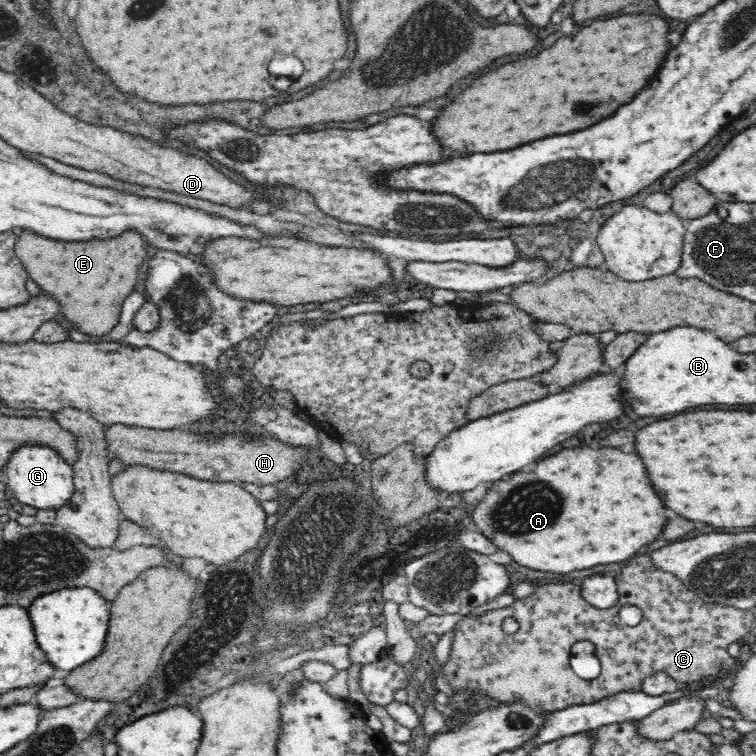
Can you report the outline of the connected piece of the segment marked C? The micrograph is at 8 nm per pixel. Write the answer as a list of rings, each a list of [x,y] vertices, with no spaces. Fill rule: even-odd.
[[[644,552],[644,554],[636,556],[636,558],[630,558],[628,564],[620,570],[620,574],[618,574],[614,580],[616,580],[616,586],[618,586],[618,588],[616,588],[616,604],[609,605],[608,608],[596,608],[595,606],[588,604],[588,602],[582,599],[578,586],[574,586],[574,584],[546,584],[546,586],[534,588],[534,592],[532,592],[530,596],[516,599],[510,606],[486,611],[479,617],[466,617],[464,620],[458,622],[454,628],[455,639],[451,645],[451,655],[444,666],[445,678],[452,687],[479,691],[498,701],[524,700],[527,701],[532,708],[551,709],[554,712],[572,705],[596,702],[596,700],[600,700],[600,698],[604,698],[604,696],[608,696],[608,694],[616,694],[622,691],[636,691],[642,680],[655,675],[656,673],[664,673],[664,675],[674,680],[676,684],[684,685],[702,682],[700,683],[702,686],[712,682],[720,682],[722,680],[726,680],[728,683],[730,682],[731,677],[734,676],[738,668],[736,667],[738,662],[736,662],[736,658],[728,653],[727,646],[734,641],[740,642],[744,635],[752,630],[752,625],[754,625],[754,615],[751,610],[740,610],[733,606],[724,606],[718,603],[705,603],[696,596],[696,593],[688,590],[682,580],[675,574],[672,574],[663,568],[658,568],[658,566],[654,564],[654,560],[652,560],[652,552]],[[626,604],[632,604],[632,606],[636,606],[636,608],[642,610],[642,619],[638,625],[628,626],[624,621],[620,620],[618,612],[620,612],[620,608],[624,608]],[[508,618],[514,618],[514,620],[518,622],[518,630],[513,634],[504,632],[504,628],[502,628],[502,624],[504,624]],[[580,641],[588,641],[592,643],[592,646],[595,648],[594,655],[596,655],[596,658],[600,661],[601,666],[600,674],[598,674],[596,678],[590,678],[590,680],[580,678],[571,667],[570,659],[572,658],[572,647],[576,642]]]

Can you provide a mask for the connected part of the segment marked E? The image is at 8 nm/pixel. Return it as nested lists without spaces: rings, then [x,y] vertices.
[[[22,228],[15,251],[27,270],[27,277],[40,284],[41,291],[54,294],[64,304],[64,314],[78,324],[81,332],[104,334],[118,322],[124,298],[134,290],[139,268],[146,258],[147,243],[138,230],[124,230],[112,238],[92,240],[54,240]]]

